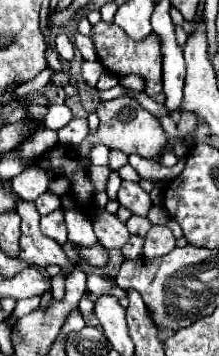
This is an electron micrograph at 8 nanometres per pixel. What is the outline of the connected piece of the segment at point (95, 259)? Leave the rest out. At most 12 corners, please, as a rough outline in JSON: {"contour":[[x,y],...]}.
{"contour":[[97,243],[91,249],[81,247],[81,259],[91,265],[105,265],[107,253]]}

